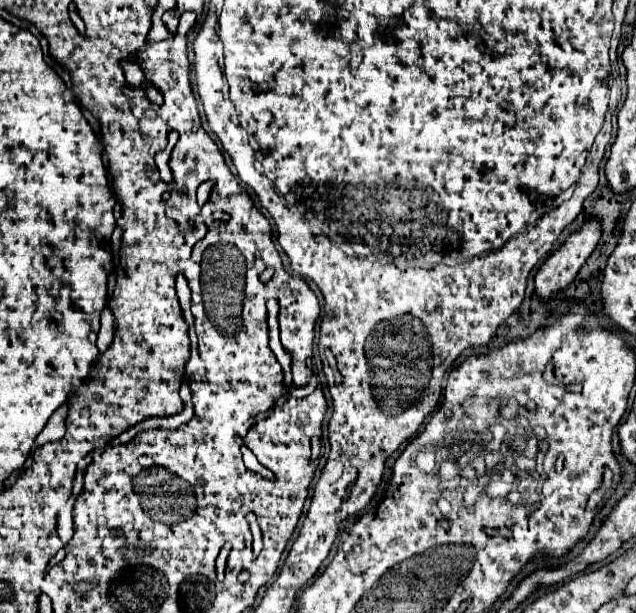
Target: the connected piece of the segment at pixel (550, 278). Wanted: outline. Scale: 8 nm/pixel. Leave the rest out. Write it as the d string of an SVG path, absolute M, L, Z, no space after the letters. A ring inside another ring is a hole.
M590 217L582 223L580 231L572 233L538 269L536 273L536 293L548 301L554 293L566 289L580 267L586 263L590 253L596 249L600 239L600 221L596 217Z

